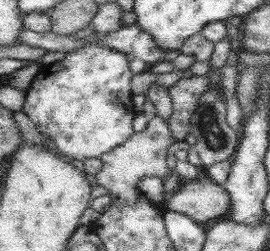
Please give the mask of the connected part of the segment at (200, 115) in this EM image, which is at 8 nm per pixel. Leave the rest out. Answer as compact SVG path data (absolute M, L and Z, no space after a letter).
M224 38L215 43L215 50L211 57L213 70L206 75L211 81L211 88L203 95L201 105L190 119L190 135L198 137L196 149L199 151L199 156L202 157L206 168L222 161L231 161L235 157L242 138L241 129L234 130L226 123L226 102L222 99L222 84L220 83L222 81L222 67L226 65L230 53L232 53L232 41L230 39Z

